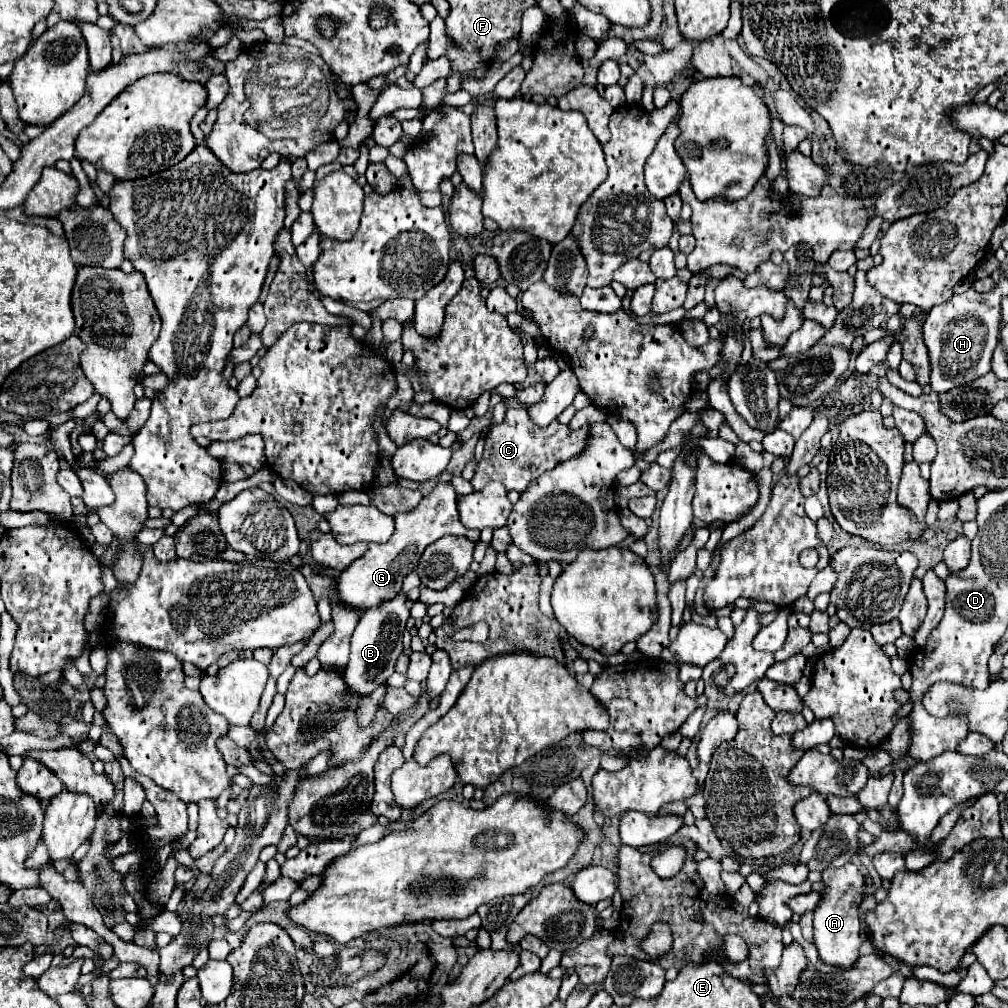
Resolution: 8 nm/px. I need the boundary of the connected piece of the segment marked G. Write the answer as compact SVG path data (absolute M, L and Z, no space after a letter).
M440 482L418 504L416 510L408 514L396 514L394 534L386 544L368 544L368 550L362 558L354 560L346 570L342 570L342 574L334 576L334 588L338 592L338 600L360 612L380 606L382 602L394 600L402 592L402 580L416 568L426 546L448 534L470 537L472 533L460 522L458 494L454 492L452 484Z

